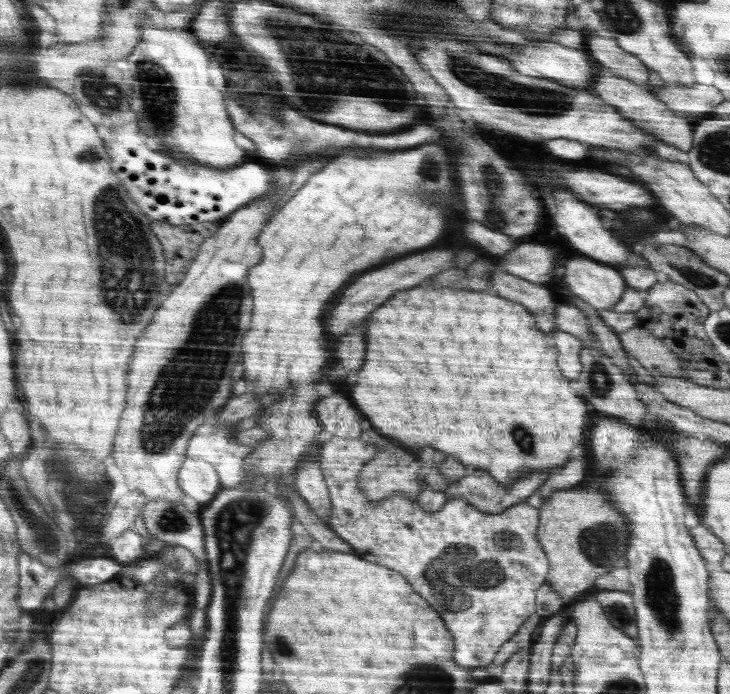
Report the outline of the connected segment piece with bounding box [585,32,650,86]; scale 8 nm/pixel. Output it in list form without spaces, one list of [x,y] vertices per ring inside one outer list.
[[[587,32],[585,50],[601,66],[609,68],[612,74],[639,85],[647,84],[650,76],[649,68],[635,54],[619,47],[614,38]]]

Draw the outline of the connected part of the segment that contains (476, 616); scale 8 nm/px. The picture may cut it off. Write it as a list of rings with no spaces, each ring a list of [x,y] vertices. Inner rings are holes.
[[[332,436],[320,448],[320,468],[331,496],[332,514],[328,526],[346,541],[353,552],[364,560],[384,565],[398,571],[410,582],[411,588],[419,596],[428,600],[432,608],[448,624],[456,640],[456,662],[464,668],[484,668],[491,666],[496,652],[504,642],[508,642],[522,622],[536,610],[536,592],[546,582],[550,563],[546,559],[543,545],[538,543],[536,532],[539,526],[539,508],[518,503],[501,513],[483,512],[462,498],[447,500],[436,512],[428,512],[418,500],[404,496],[384,498],[382,502],[370,502],[366,494],[358,488],[358,471],[376,455],[376,446],[371,441],[357,438]]]

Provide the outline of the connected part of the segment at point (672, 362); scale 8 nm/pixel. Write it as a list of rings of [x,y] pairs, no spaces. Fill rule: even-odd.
[[[634,326],[626,332],[618,333],[617,337],[625,352],[632,354],[655,380],[658,375],[685,378],[678,354],[670,352],[664,342],[650,334],[650,330]]]

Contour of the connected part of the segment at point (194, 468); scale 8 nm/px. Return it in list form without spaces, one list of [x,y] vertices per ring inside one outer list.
[[[186,458],[178,472],[179,486],[204,507],[223,488],[219,473],[208,461]]]

